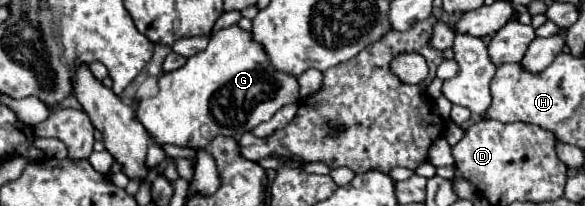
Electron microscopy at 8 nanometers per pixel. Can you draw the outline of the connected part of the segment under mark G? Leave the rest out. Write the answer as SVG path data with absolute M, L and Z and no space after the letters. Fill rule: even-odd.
M235 24L229 28L217 30L211 36L209 46L203 52L191 56L185 66L163 74L159 78L157 96L141 100L137 108L137 118L145 126L145 130L153 136L153 140L159 144L205 148L219 134L231 136L235 140L241 138L241 134L251 132L261 122L267 122L279 108L283 108L285 104L299 102L299 98L301 96L299 96L297 78L293 78L293 74L273 70L273 64L265 54L265 46L255 42L249 30L241 30Z

